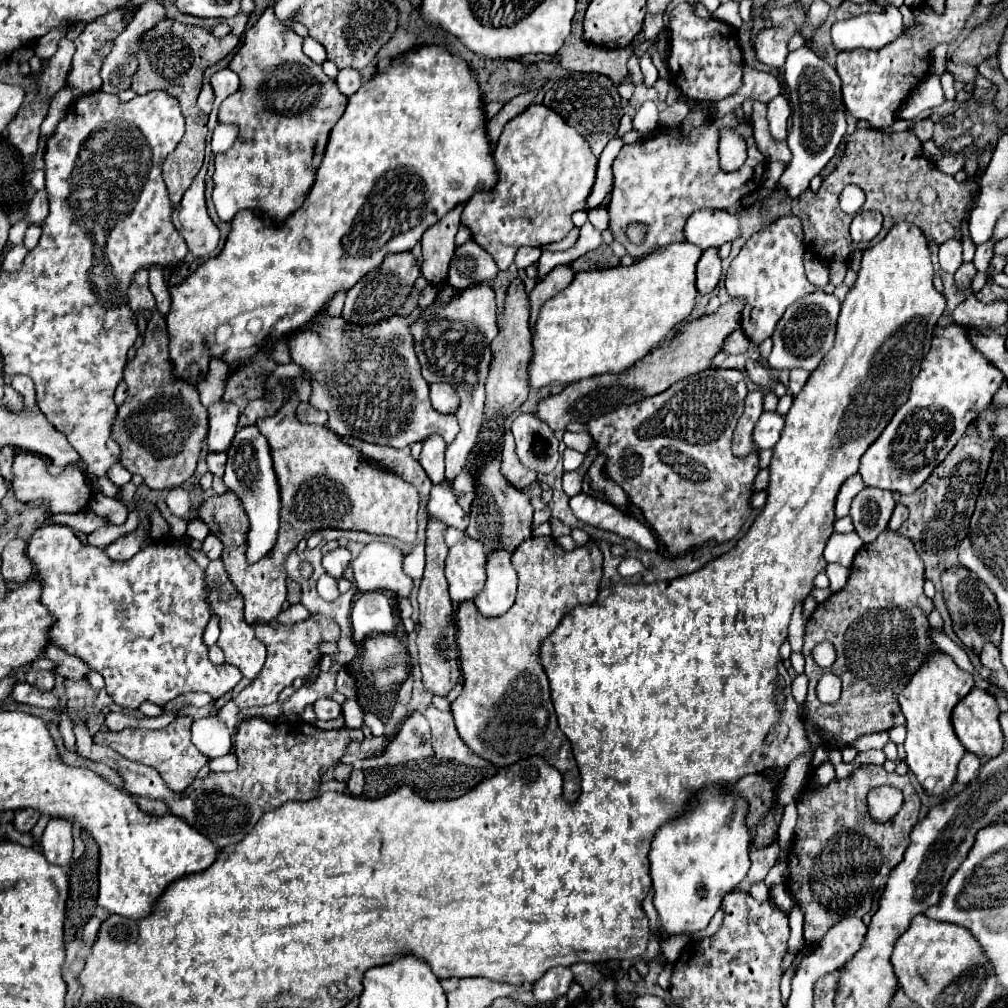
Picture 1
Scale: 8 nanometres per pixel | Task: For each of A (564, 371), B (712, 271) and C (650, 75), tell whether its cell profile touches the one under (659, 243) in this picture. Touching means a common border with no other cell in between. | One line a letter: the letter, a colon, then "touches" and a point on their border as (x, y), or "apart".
A: touches (661, 249)
B: apart
C: apart

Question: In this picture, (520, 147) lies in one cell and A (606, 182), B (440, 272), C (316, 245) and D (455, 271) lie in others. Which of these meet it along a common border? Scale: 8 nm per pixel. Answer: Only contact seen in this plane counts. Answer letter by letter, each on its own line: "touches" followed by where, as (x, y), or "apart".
A: touches (593, 183)
B: touches (461, 212)
C: touches (496, 178)
D: touches (486, 251)

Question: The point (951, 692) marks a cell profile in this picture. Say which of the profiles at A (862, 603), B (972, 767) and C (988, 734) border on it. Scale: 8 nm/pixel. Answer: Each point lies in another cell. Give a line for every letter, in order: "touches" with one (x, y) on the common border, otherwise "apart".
A: touches (907, 683)
B: touches (958, 764)
C: touches (952, 722)

